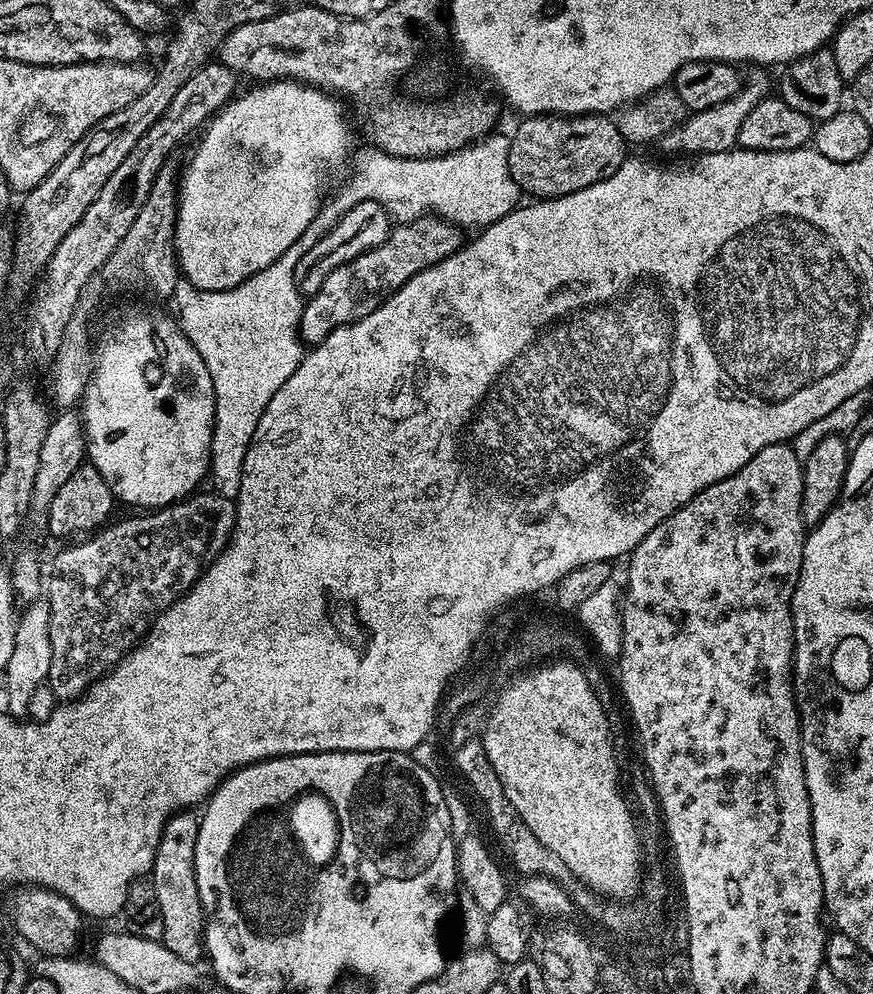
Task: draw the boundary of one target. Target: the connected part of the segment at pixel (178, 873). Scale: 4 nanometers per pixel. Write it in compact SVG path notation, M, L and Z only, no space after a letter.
M195 811L175 812L166 822L160 845L155 852L156 857L150 869L152 888L156 891L154 903L162 910L163 944L179 958L184 958L186 962L192 964L197 963L200 960L199 956L203 957L206 952L206 909L204 903L200 901L200 878L196 875L196 847L199 837L200 830Z

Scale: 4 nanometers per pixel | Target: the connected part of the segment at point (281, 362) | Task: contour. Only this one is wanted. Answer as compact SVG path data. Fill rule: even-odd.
M489 134L482 140L476 141L475 144L470 144L466 148L460 148L457 152L448 152L444 156L427 156L426 158L402 158L401 156L388 156L384 152L379 150L372 150L373 152L364 152L355 157L354 167L351 169L352 177L345 182L340 188L340 193L336 197L329 199L327 203L321 207L320 213L314 218L314 222L310 224L307 230L302 234L302 238L298 242L294 242L294 246L290 246L290 250L286 250L286 254L282 254L272 263L270 266L266 266L266 270L262 270L258 274L254 274L246 282L242 282L238 286L234 286L230 290L202 290L196 288L192 284L187 282L181 283L176 289L176 295L174 297L174 303L176 308L180 311L178 315L179 323L182 325L184 333L186 334L187 340L192 341L192 348L198 350L200 355L200 363L207 364L208 366L208 378L209 380L216 381L216 431L213 432L214 439L214 476L216 472L216 484L214 484L215 491L221 494L229 494L236 498L240 494L240 483L242 482L242 470L244 465L242 461L246 458L248 448L251 446L252 439L254 438L255 432L258 430L258 420L264 418L264 411L266 410L267 404L272 398L274 398L275 392L282 390L284 381L288 373L296 369L298 363L298 355L296 356L296 349L302 346L300 339L300 326L299 321L304 313L303 305L297 304L298 301L298 269L300 267L300 260L306 254L306 250L310 250L310 246L314 246L319 240L330 231L330 229L340 221L340 217L344 213L352 209L353 204L361 204L364 200L377 200L380 205L387 210L389 217L393 221L408 223L411 220L417 220L423 216L429 214L435 214L443 219L451 220L453 224L457 226L465 226L464 224L480 224L479 226L487 226L494 223L495 220L501 220L507 212L511 212L513 208L517 207L521 203L522 193L519 186L514 182L514 178L510 174L510 166L508 165L508 142L509 137L496 136L497 134Z

